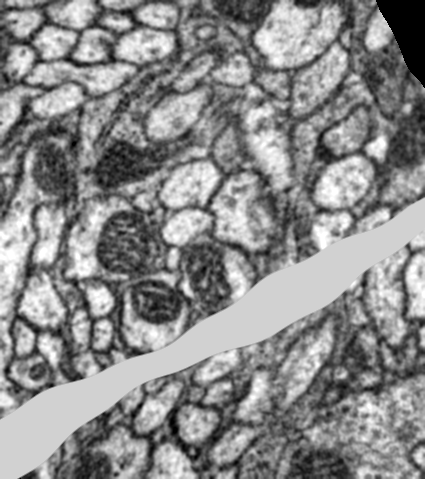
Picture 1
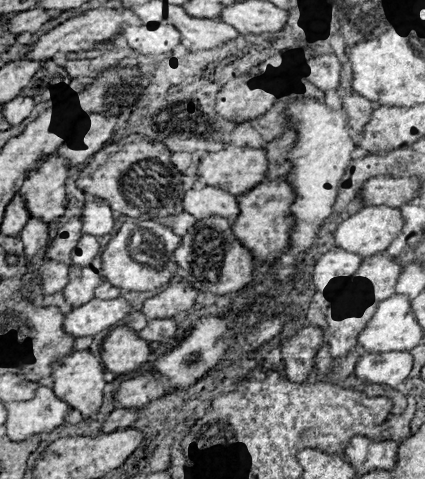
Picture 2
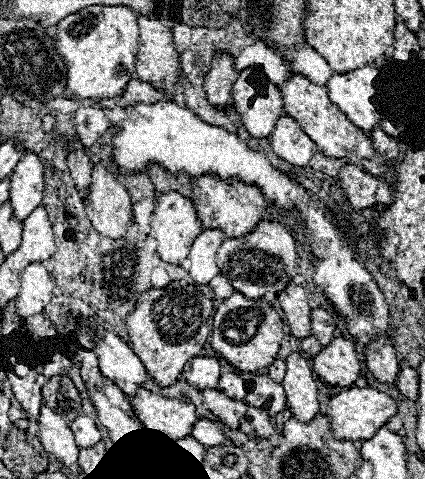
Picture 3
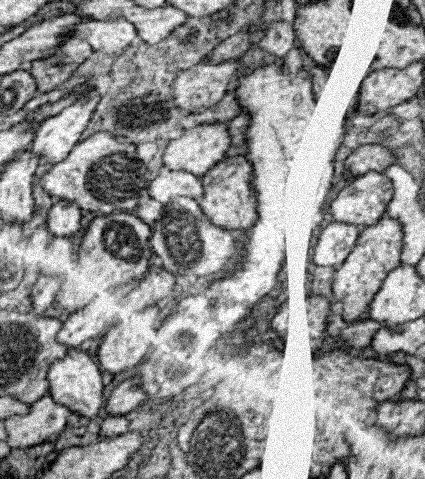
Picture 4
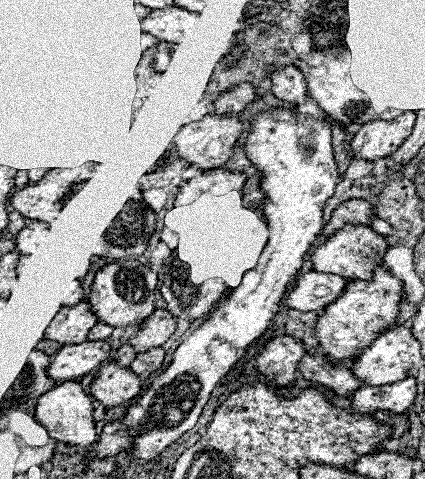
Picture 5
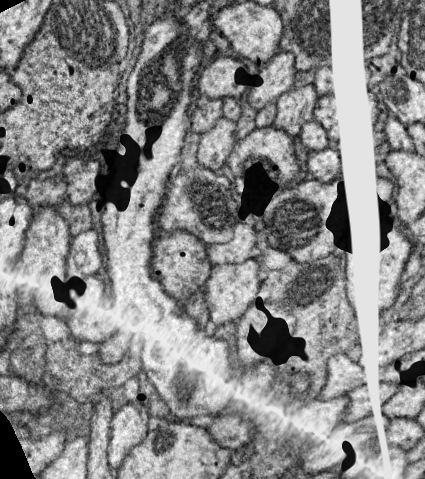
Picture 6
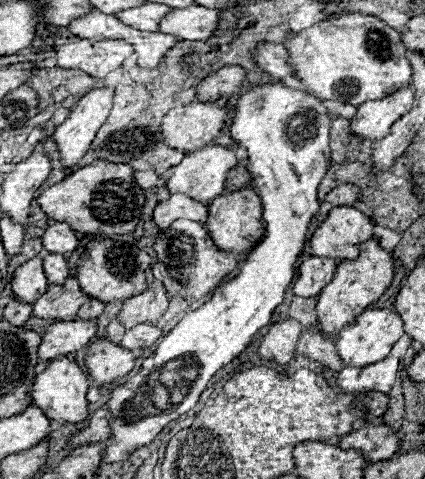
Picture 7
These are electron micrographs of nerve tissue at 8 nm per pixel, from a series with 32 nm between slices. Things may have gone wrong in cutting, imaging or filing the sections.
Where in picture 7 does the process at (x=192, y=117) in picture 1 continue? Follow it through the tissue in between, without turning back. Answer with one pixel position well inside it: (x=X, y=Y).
(x=195, y=126)

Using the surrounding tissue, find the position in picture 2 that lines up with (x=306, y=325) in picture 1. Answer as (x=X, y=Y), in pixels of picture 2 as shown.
(x=266, y=299)

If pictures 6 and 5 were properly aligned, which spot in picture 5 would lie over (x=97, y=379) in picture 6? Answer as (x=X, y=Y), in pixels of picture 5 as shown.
(x=383, y=194)

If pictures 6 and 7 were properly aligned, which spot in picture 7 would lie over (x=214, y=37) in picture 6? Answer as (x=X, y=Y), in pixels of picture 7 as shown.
(x=95, y=404)

